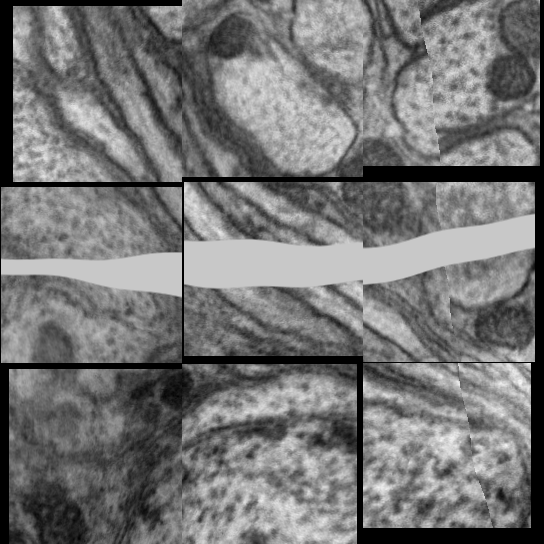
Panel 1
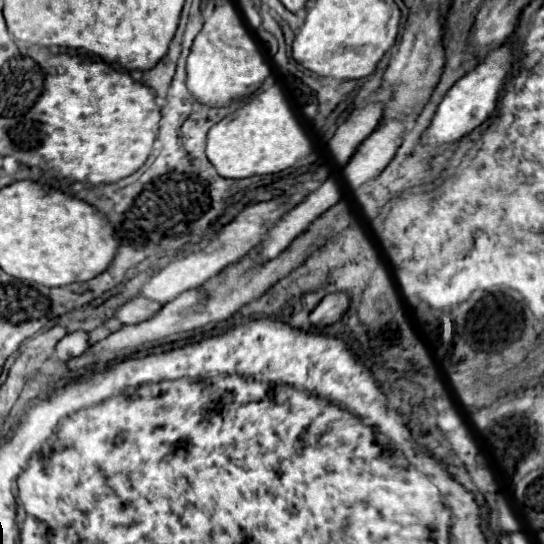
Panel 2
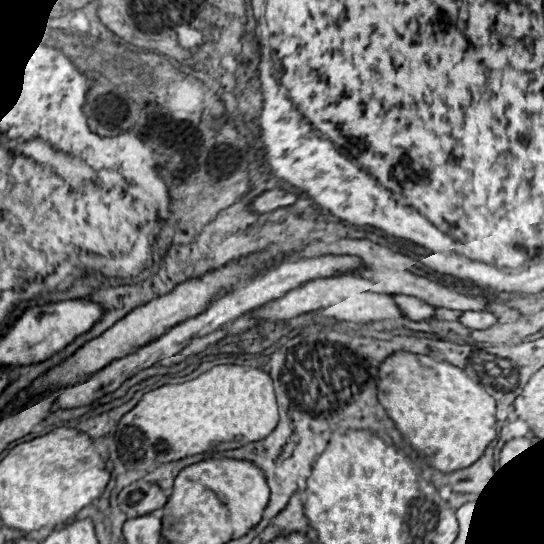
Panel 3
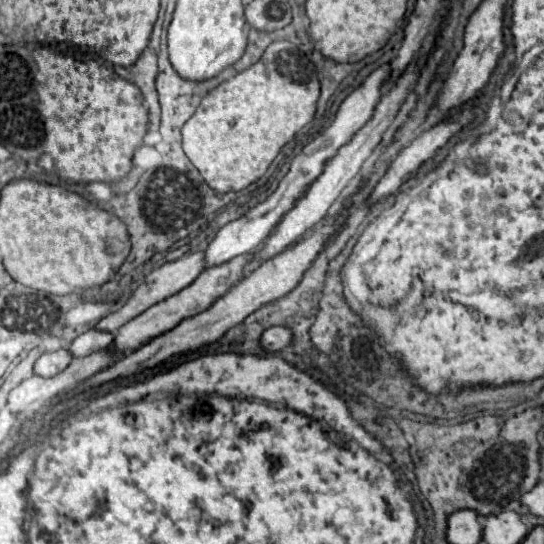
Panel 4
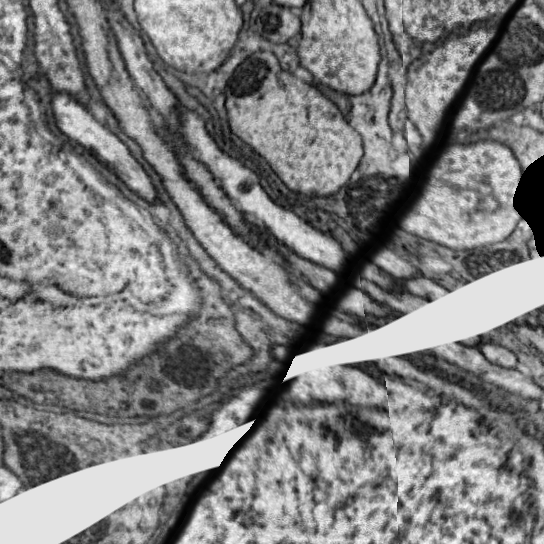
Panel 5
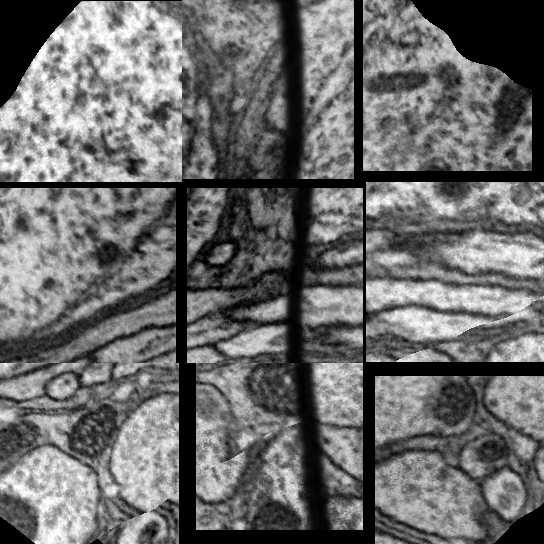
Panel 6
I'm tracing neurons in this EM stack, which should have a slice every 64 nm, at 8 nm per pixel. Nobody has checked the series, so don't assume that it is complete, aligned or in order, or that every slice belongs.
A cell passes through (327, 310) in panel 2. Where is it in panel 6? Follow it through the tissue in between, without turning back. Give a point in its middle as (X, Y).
(219, 255)

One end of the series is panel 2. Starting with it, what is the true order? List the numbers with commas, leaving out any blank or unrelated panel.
2, 3, 1, 5, 4, 6

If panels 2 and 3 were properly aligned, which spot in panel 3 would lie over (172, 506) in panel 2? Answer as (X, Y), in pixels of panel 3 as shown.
(488, 101)

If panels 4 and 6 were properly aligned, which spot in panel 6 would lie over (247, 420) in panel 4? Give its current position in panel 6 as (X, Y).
(137, 218)

